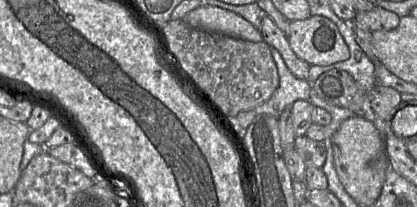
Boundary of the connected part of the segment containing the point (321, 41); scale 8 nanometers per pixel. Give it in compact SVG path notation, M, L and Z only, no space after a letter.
M322 16L291 21L287 38L295 55L310 66L329 66L350 57L337 26Z

